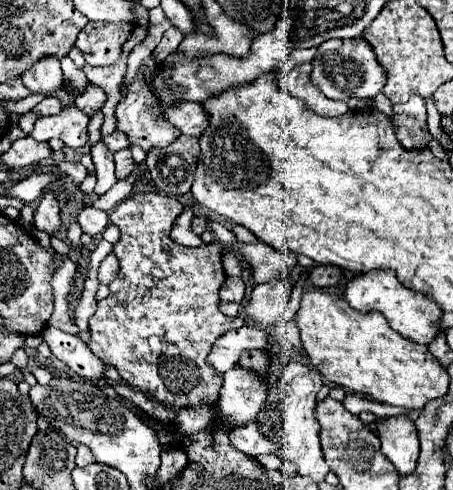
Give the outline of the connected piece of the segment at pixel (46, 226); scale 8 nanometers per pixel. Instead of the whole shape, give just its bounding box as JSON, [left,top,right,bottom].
[34,191,60,237]

